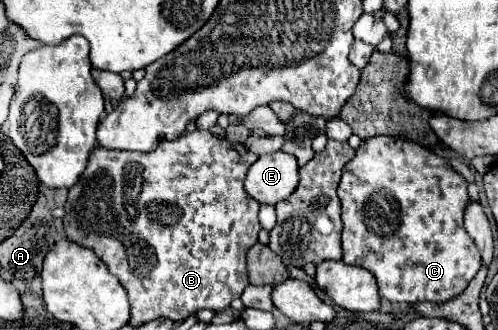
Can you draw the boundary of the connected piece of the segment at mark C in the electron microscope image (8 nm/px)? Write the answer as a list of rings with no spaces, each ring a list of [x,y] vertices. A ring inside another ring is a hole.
[[[396,136],[368,138],[356,150],[356,156],[344,166],[338,184],[342,202],[342,250],[344,264],[356,264],[370,270],[378,280],[382,298],[390,302],[446,302],[468,286],[480,268],[480,250],[462,224],[468,202],[466,180],[456,174],[448,160],[432,154],[428,148]]]

